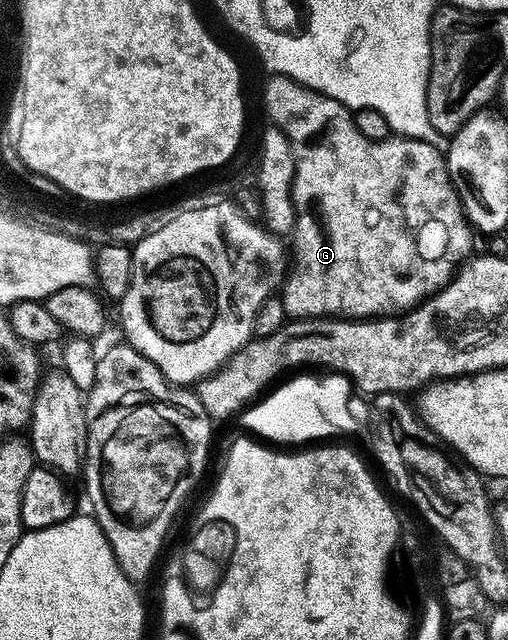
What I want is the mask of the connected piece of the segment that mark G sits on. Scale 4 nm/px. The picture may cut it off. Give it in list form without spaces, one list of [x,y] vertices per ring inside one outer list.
[[[272,74],[264,86],[264,110],[268,113],[268,122],[279,128],[290,140],[296,167],[292,181],[292,203],[296,209],[296,226],[290,235],[290,269],[282,283],[284,312],[289,319],[305,318],[346,318],[349,320],[367,320],[385,316],[399,316],[439,292],[447,282],[451,282],[461,265],[468,261],[472,250],[474,227],[464,214],[464,205],[456,194],[456,186],[448,175],[448,163],[445,155],[429,142],[420,142],[416,138],[389,136],[380,142],[366,140],[358,132],[353,111],[338,100],[322,92],[303,86],[292,78],[281,74]]]

